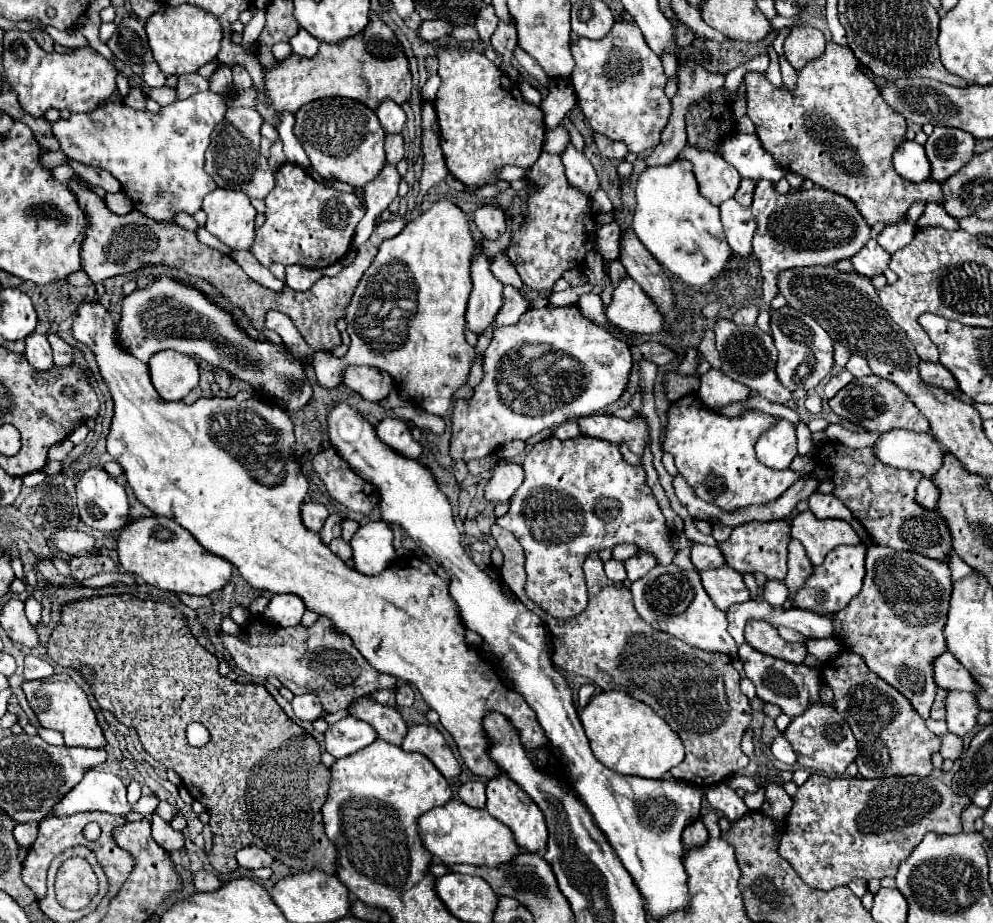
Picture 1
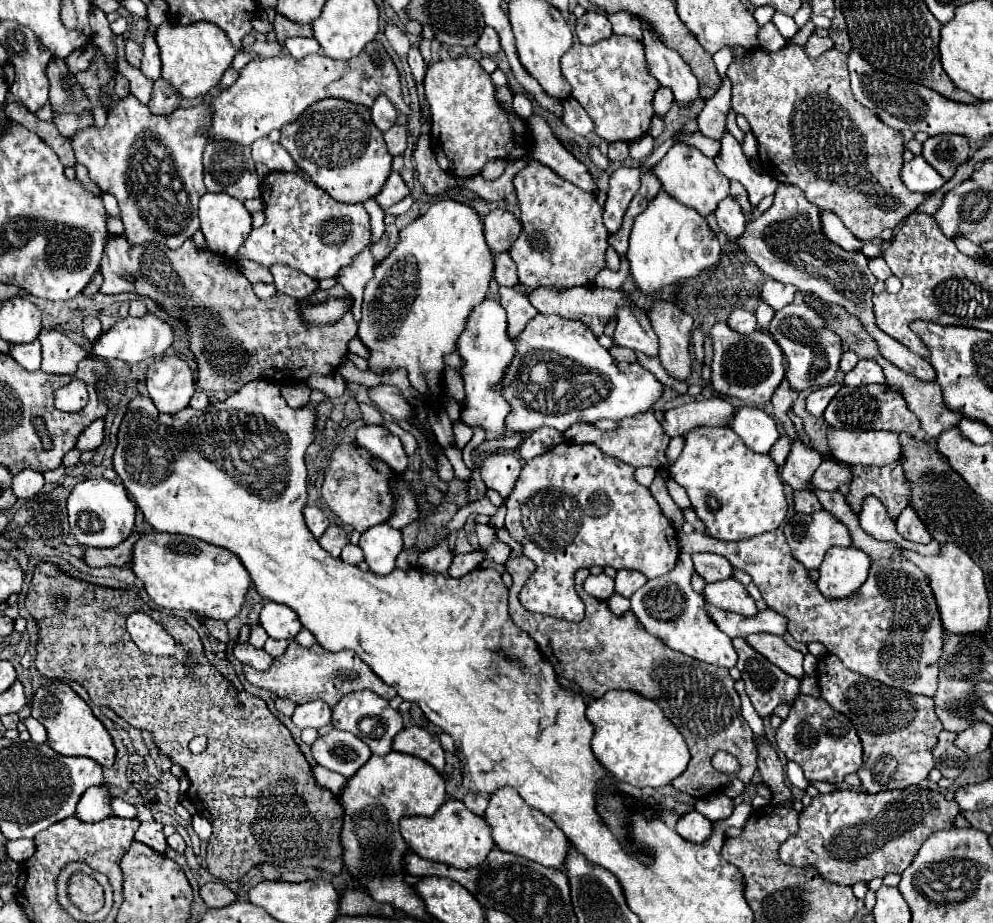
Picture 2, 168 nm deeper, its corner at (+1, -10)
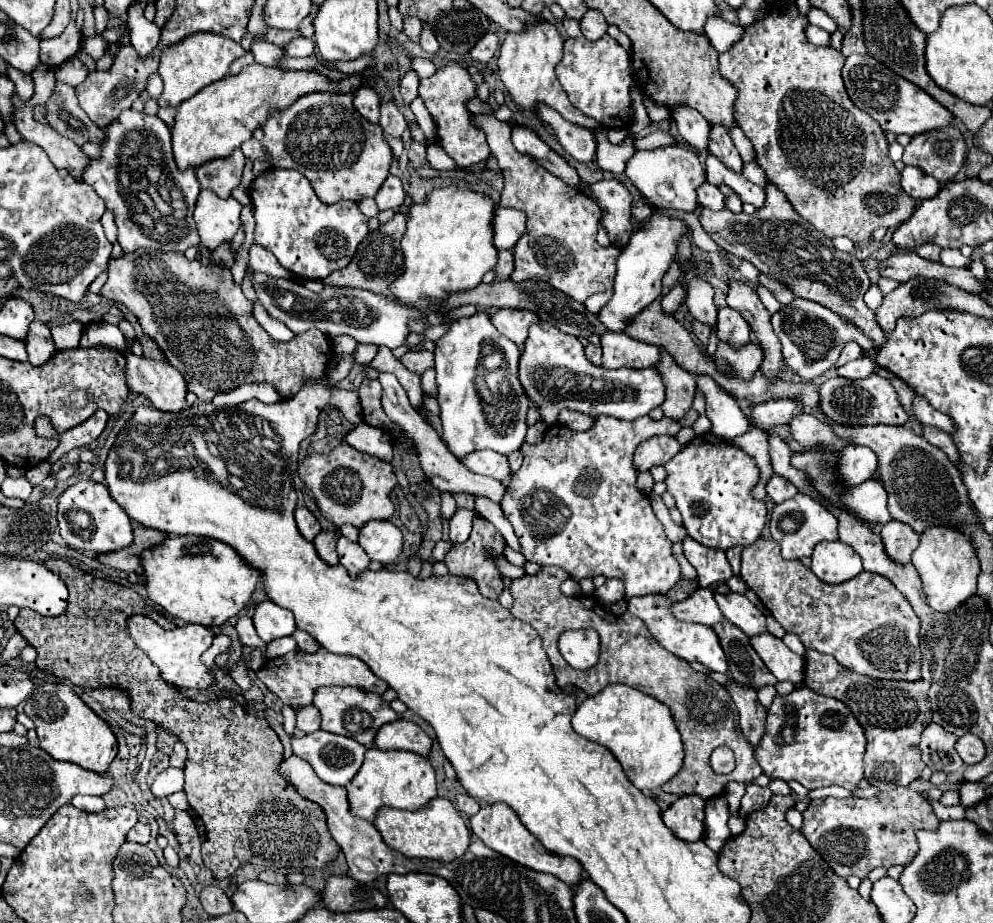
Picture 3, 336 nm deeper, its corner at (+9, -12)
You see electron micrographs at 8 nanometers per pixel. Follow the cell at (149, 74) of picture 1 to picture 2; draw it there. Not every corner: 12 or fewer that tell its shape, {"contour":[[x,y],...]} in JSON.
{"contour":[[154,28],[144,36],[142,74],[160,78],[160,52]]}

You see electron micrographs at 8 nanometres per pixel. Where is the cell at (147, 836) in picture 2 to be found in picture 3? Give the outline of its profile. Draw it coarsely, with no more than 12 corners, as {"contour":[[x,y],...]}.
{"contour":[[138,822],[128,840],[136,844],[148,844],[150,824]]}

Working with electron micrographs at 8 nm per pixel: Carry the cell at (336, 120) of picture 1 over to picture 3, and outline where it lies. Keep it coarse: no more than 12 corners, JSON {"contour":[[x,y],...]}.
{"contour":[[306,94],[262,126],[272,164],[324,204],[376,196],[392,152],[352,94]]}

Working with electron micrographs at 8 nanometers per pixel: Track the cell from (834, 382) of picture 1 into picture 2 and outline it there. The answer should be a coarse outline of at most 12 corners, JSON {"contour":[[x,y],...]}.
{"contour":[[840,384],[808,394],[806,410],[822,418],[824,408],[840,390]]}

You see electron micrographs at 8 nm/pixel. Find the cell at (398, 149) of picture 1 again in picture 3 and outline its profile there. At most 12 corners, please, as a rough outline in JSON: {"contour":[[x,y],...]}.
{"contour":[[394,102],[382,104],[380,126],[390,136],[402,136],[408,128]]}

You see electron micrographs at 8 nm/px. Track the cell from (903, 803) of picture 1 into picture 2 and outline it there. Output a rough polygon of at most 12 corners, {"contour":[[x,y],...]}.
{"contour":[[920,786],[812,798],[780,846],[854,886],[902,874],[958,804]]}

